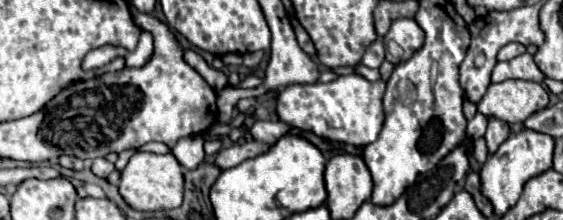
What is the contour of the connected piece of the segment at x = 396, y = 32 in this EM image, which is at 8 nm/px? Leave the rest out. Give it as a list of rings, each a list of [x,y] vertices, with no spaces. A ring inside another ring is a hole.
[[[396,19],[390,27],[390,31],[384,35],[384,45],[386,45],[386,59],[394,65],[406,61],[412,57],[416,49],[424,43],[424,31],[416,25],[414,19]],[[388,45],[398,45],[402,49],[402,55],[392,55]]]

